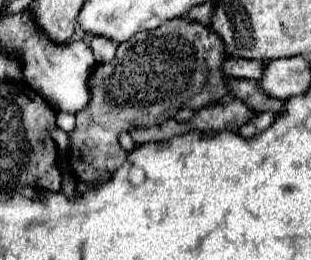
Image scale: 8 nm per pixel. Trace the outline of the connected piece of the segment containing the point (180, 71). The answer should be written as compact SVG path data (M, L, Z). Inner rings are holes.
M172 19L164 25L140 31L116 51L116 65L98 63L88 79L90 101L86 109L76 113L76 127L70 137L70 171L78 181L102 183L126 161L126 151L118 143L120 131L130 131L134 127L152 127L176 115L178 109L190 107L200 109L206 103L222 99L228 91L228 79L220 79L218 65L212 61L222 61L224 49L218 35L210 27L198 25L186 19ZM74 153L78 153L84 165L74 173Z

